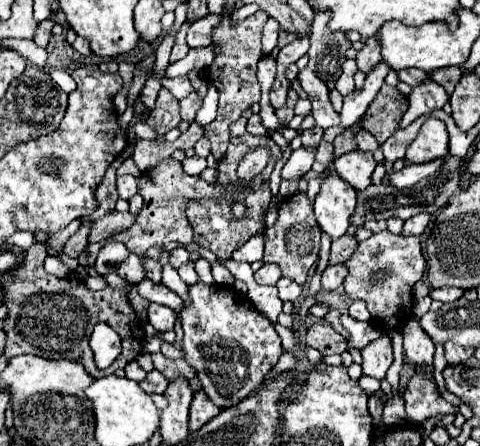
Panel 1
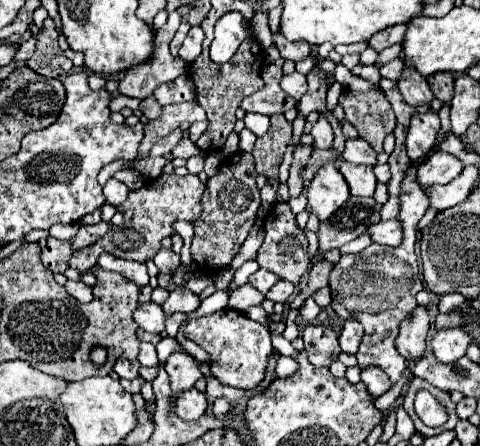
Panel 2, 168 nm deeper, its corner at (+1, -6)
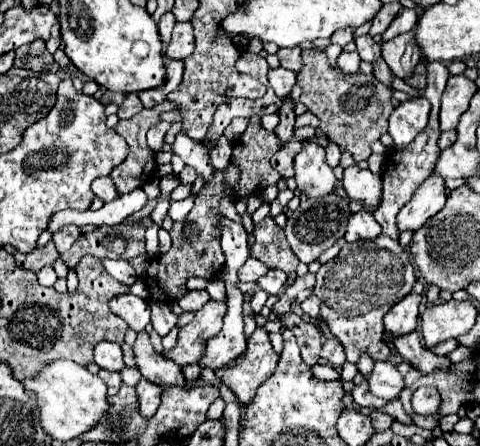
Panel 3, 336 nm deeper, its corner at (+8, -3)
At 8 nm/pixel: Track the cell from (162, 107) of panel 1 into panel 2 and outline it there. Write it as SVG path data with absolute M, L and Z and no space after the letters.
M149 96L149 98L145 98L143 102L141 102L141 106L139 106L139 110L143 112L143 116L145 118L149 118L149 120L155 120L159 114L161 114L161 110L163 110L163 106L153 98L153 96Z

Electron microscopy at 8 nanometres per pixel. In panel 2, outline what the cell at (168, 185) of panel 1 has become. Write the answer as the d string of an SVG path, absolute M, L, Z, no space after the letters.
M161 174L155 180L149 180L145 186L141 186L139 190L129 192L127 200L123 206L119 206L119 210L125 214L125 220L121 226L113 226L103 238L99 238L95 244L91 244L89 248L77 250L71 260L69 266L79 270L81 274L91 272L93 264L97 262L101 252L111 252L119 258L125 260L135 260L135 262L145 262L149 258L153 258L159 248L161 248L161 240L165 236L175 236L175 228L173 224L177 220L199 219L201 216L200 199L205 190L205 184L193 176L177 176L177 174Z

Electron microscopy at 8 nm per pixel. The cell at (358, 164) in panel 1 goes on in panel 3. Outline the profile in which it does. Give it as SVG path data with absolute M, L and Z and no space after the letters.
M356 165L344 169L342 181L348 197L352 201L362 201L364 211L376 211L382 201L382 177L374 175L368 169L360 169Z

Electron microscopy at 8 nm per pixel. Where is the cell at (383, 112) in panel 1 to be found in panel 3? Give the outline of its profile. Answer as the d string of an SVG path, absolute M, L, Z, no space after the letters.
M316 49L302 51L304 69L298 75L302 87L300 103L308 107L320 119L320 131L340 147L340 151L352 153L354 161L364 161L372 155L370 145L388 131L388 117L394 109L392 89L380 83L374 75L342 73L328 63L328 57Z

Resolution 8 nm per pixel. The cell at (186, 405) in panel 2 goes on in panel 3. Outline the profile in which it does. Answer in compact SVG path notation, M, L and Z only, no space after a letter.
M146 331L138 333L132 349L134 349L136 367L138 367L138 371L142 373L144 379L158 383L162 389L166 389L170 385L186 387L186 379L182 375L182 369L176 363L172 363L168 357L154 351Z

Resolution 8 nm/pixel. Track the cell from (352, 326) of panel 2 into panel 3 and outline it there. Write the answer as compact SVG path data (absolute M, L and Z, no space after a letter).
M332 337L332 339L328 339L328 341L324 343L324 347L322 347L322 351L320 351L320 357L326 359L326 361L328 361L330 365L334 365L334 367L342 367L344 361L346 361L346 357L344 357L344 347L340 345L340 341L336 341L336 337Z

